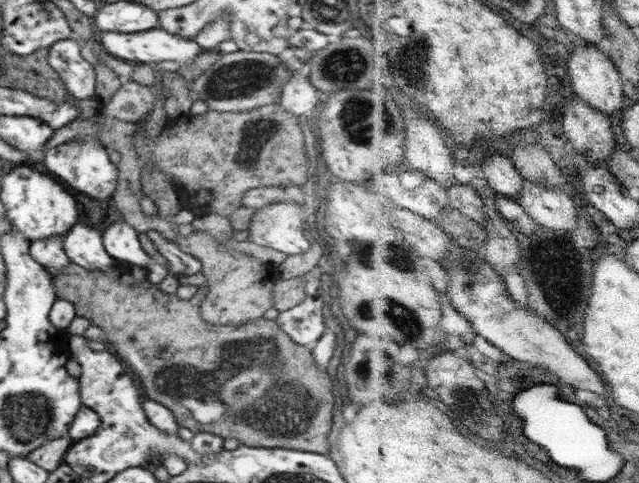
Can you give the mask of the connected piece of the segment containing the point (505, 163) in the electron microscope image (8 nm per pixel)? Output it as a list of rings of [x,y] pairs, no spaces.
[[[498,151],[485,158],[482,166],[489,186],[497,195],[521,198],[526,180],[517,169],[515,161]]]

